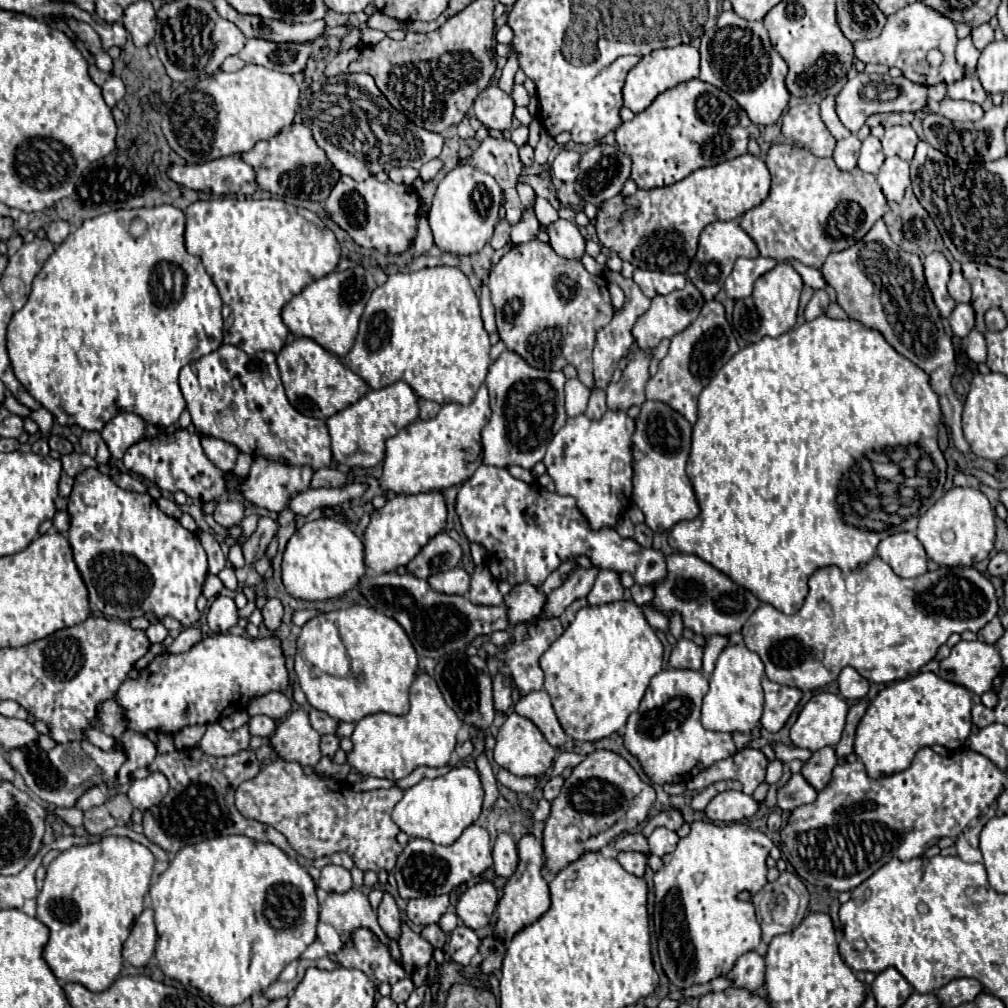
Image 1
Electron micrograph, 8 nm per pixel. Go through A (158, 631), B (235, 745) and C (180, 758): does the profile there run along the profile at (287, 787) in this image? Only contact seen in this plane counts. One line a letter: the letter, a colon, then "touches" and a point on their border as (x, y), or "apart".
A: apart
B: apart
C: touches (280, 831)

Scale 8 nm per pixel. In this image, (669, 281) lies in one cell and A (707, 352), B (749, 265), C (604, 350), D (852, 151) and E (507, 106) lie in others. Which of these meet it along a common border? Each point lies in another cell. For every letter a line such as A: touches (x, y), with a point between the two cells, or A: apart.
A: apart
B: apart
C: touches (639, 287)
D: apart
E: apart

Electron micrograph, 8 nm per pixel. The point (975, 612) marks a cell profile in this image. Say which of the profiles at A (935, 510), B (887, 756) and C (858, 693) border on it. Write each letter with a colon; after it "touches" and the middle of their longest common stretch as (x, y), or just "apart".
A: touches (956, 566)
B: touches (905, 678)
C: touches (856, 670)

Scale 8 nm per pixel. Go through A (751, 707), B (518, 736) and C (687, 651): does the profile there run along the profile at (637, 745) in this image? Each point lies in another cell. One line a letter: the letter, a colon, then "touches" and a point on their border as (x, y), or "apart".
A: touches (700, 713)
B: apart
C: touches (686, 669)

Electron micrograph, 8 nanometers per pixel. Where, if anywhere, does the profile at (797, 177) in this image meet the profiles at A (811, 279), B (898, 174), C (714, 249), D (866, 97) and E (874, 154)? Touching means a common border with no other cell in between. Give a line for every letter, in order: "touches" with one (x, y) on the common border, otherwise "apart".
A: touches (805, 265)
B: touches (881, 189)
C: touches (749, 236)
D: apart
E: touches (866, 171)

